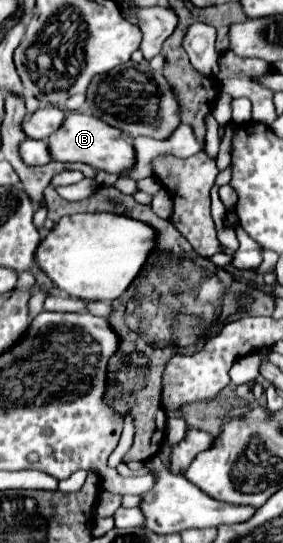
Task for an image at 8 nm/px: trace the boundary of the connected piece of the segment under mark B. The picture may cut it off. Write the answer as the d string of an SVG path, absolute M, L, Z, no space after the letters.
M68 113L66 123L62 125L62 131L56 135L50 135L50 153L54 161L82 161L94 169L102 169L112 175L126 175L134 169L136 163L136 151L134 145L124 133L102 119L94 115L84 115L84 113Z

